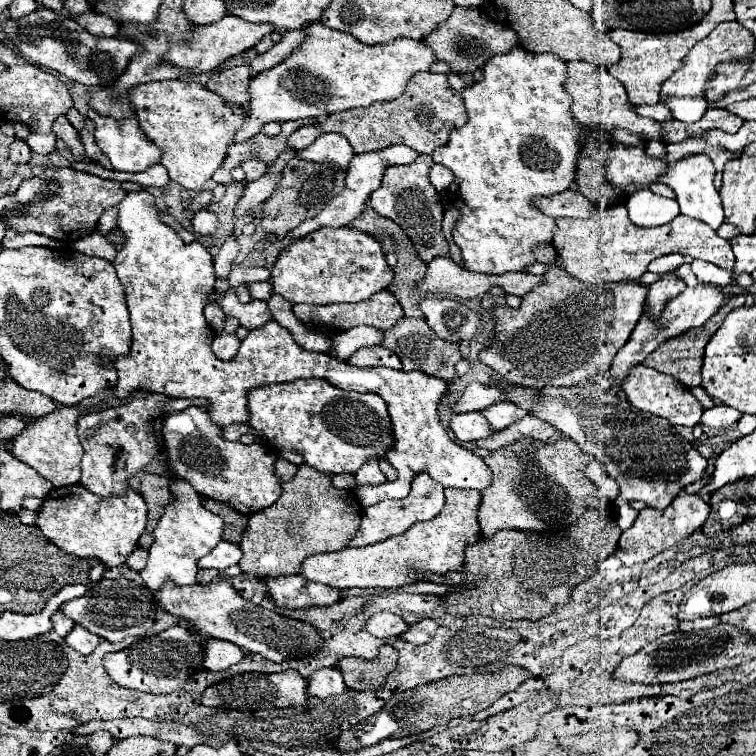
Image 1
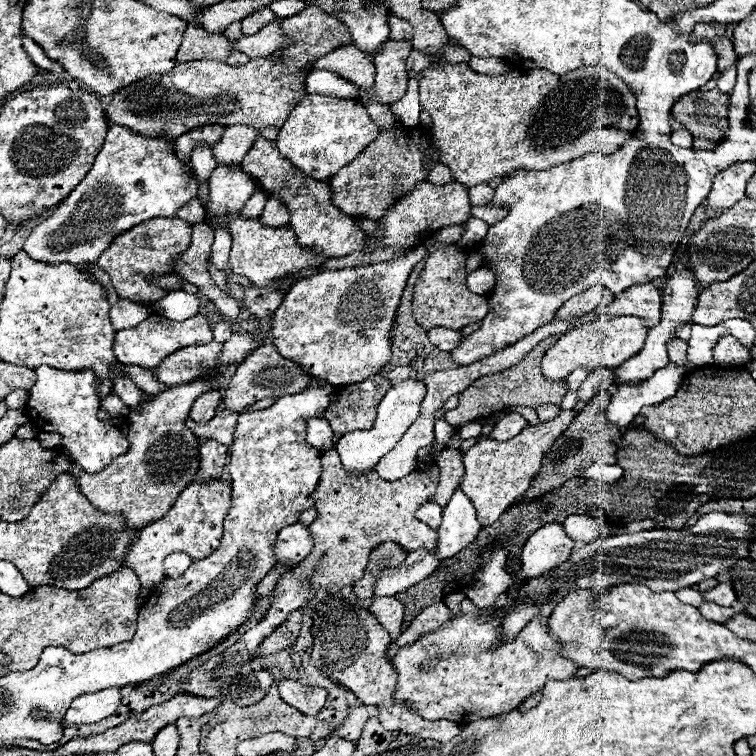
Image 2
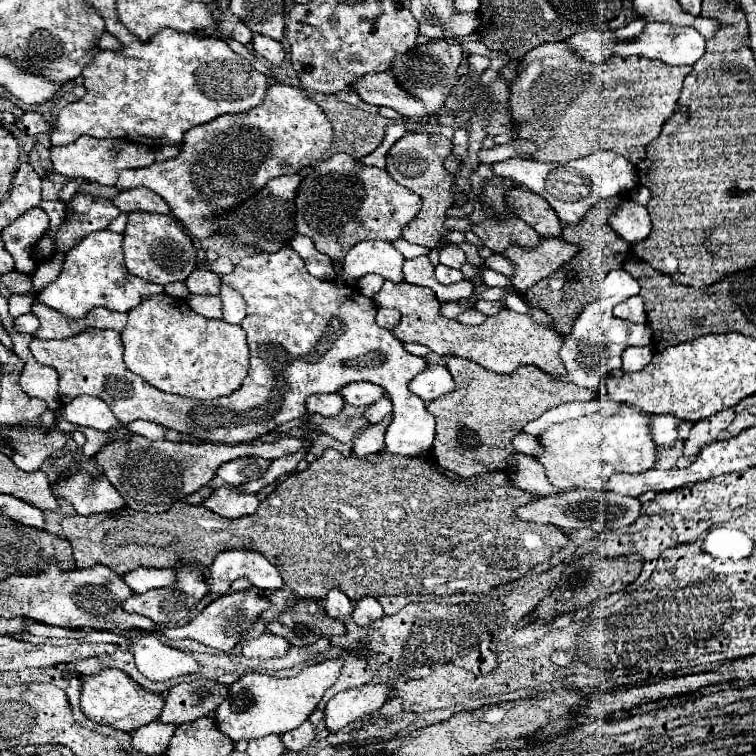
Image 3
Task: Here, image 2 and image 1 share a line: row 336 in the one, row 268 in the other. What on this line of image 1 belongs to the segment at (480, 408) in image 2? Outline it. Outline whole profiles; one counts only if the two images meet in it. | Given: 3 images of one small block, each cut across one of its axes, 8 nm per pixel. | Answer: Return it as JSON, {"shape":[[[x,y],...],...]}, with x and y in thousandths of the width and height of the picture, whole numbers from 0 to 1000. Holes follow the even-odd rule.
{"shape":[[[714,323],[706,328],[709,347],[722,349],[725,357],[717,362],[717,376],[706,378],[704,386],[690,392],[688,407],[671,403],[656,406],[651,415],[656,434],[651,439],[651,452],[646,463],[659,463],[659,481],[667,481],[667,503],[685,505],[688,511],[720,513],[720,511],[759,511],[767,508],[799,489],[807,489],[810,476],[823,460],[844,421],[852,413],[854,378],[839,373],[807,373],[807,376],[767,376],[757,370],[749,360],[741,360],[733,347],[733,328],[728,323]]]}

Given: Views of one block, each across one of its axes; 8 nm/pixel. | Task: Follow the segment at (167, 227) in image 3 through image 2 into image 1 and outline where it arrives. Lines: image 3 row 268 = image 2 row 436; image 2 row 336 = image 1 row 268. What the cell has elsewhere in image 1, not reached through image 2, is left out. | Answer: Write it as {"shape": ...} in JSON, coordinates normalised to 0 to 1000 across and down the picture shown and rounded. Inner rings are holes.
{"shape":[[[307,349],[307,357],[302,362],[302,376],[307,381],[331,373],[347,373],[347,370],[357,370],[357,360],[352,354],[325,354],[317,349]]]}

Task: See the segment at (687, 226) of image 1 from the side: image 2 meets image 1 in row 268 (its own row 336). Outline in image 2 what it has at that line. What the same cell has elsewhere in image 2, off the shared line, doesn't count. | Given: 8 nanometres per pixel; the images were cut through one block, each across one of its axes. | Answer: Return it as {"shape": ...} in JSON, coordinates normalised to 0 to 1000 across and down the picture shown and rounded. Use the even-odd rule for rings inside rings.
{"shape":[[[820,418],[820,421],[810,421],[810,423],[791,423],[783,429],[772,429],[762,437],[751,439],[749,444],[743,444],[722,466],[722,471],[717,476],[717,492],[728,503],[746,503],[765,484],[815,487],[849,463],[852,452],[854,452],[854,437],[857,434],[847,426],[847,421],[839,421],[839,418]],[[958,444],[944,458],[942,466],[944,466],[944,479],[952,484],[974,484],[995,476],[993,460],[989,462],[970,444]]]}

